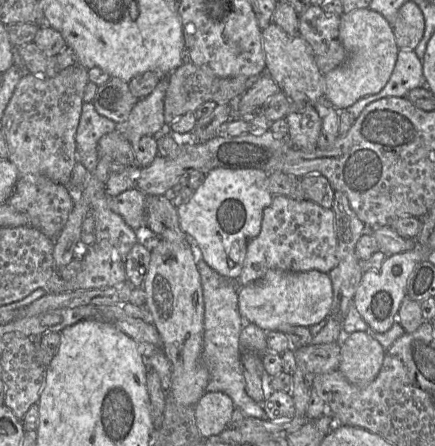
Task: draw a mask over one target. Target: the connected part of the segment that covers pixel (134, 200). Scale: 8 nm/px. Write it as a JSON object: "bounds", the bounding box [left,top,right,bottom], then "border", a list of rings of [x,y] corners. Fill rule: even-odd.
{"bounds":[108,187,147,230],"border":[[[137,187],[108,198],[110,209],[120,215],[133,230],[146,226],[145,205],[147,196]]]}

